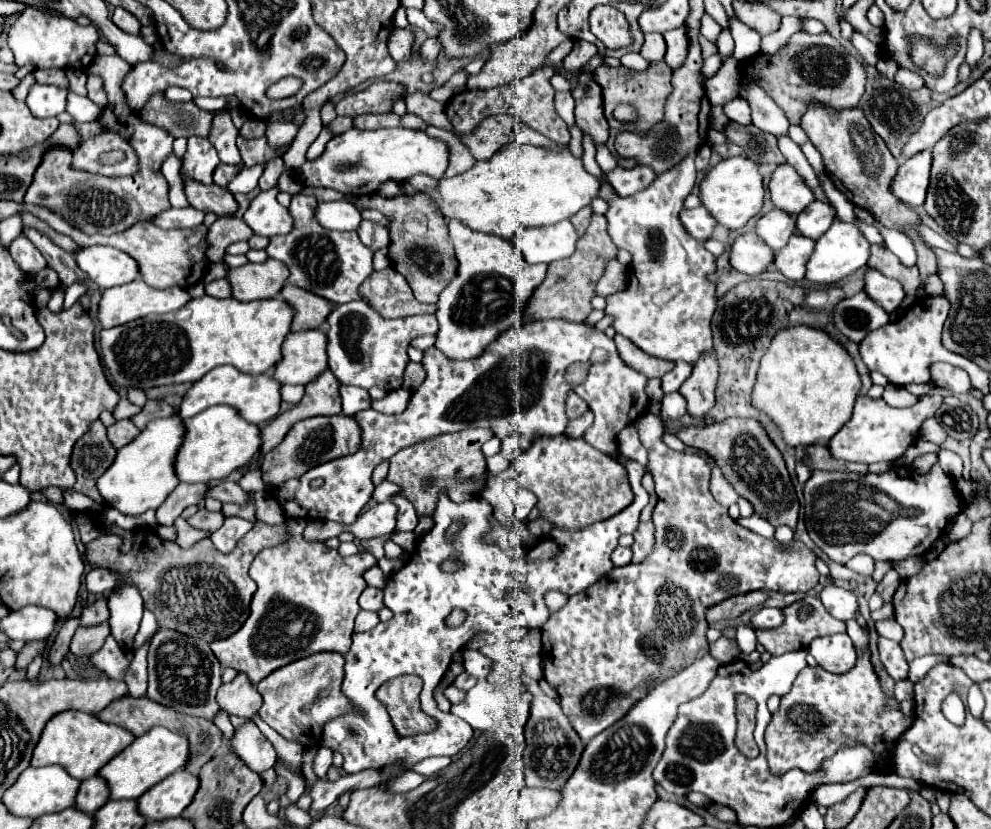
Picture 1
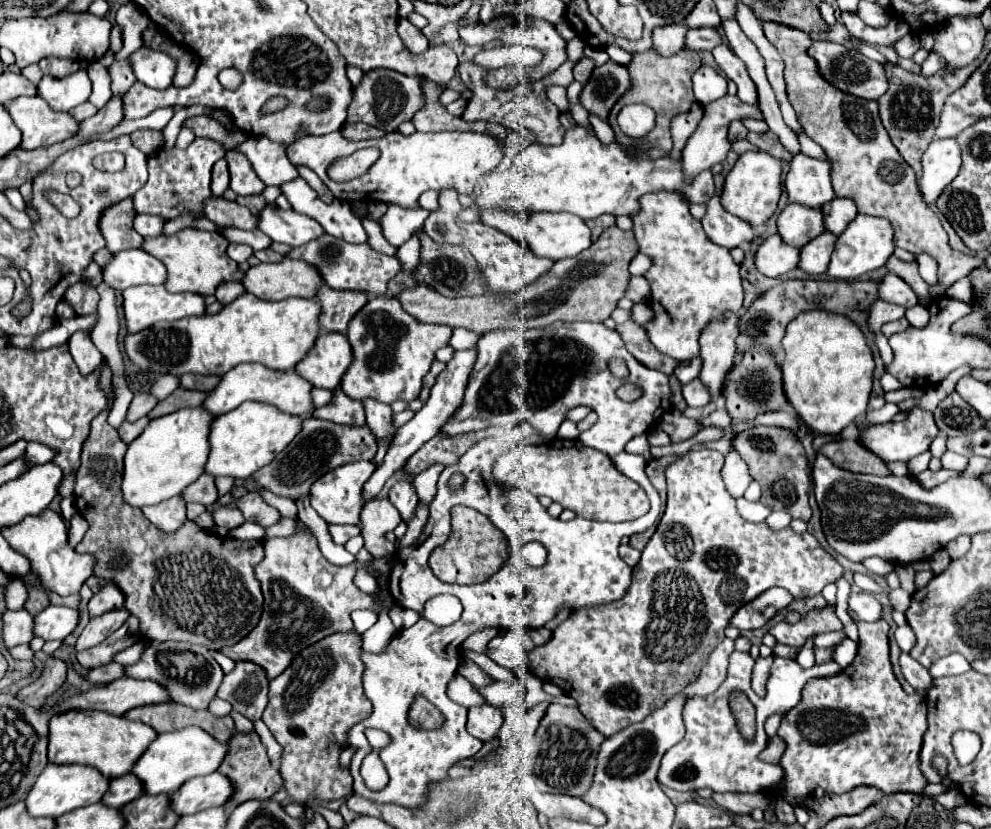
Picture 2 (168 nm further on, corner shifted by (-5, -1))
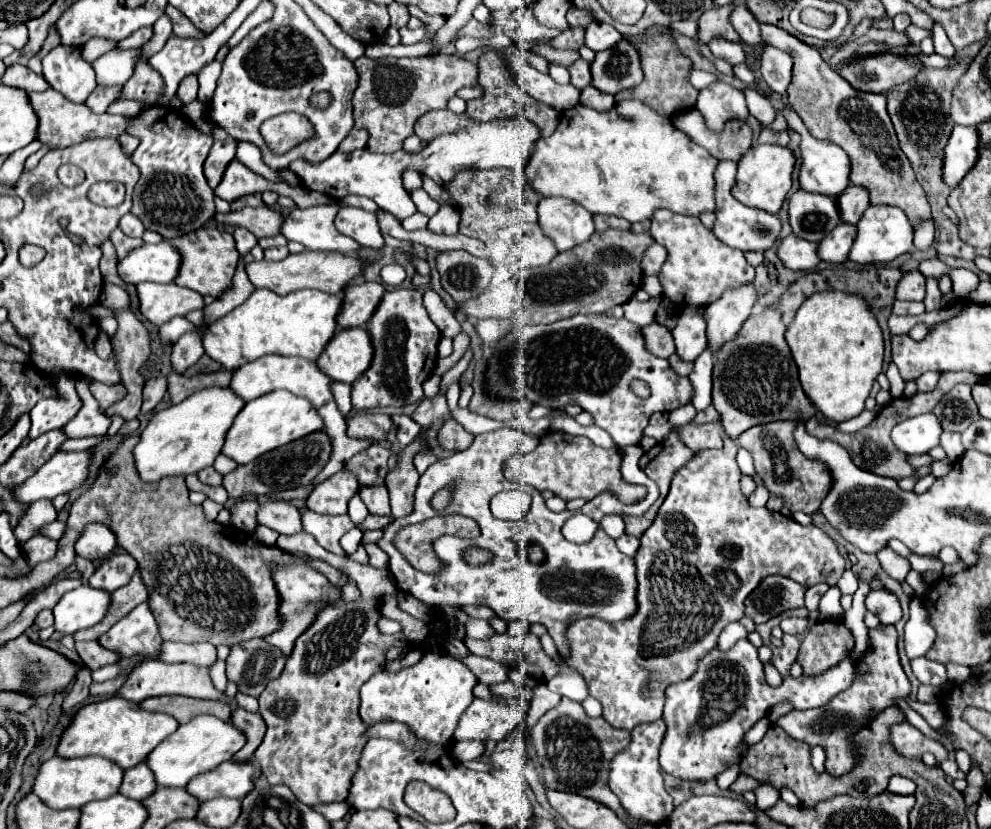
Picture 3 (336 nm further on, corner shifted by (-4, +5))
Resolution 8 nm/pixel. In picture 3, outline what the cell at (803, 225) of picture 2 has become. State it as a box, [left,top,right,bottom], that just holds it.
[788,190,840,242]

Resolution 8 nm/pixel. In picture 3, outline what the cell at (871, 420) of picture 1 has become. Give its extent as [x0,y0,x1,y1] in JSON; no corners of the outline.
[892,412,942,456]

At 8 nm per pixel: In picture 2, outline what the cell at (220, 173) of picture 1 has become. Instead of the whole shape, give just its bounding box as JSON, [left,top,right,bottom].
[211,158,229,196]

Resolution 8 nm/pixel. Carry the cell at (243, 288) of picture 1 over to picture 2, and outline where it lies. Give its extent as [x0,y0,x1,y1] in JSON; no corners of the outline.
[243,258,323,300]

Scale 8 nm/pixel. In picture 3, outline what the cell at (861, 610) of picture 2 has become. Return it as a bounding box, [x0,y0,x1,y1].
[866,588,902,624]

